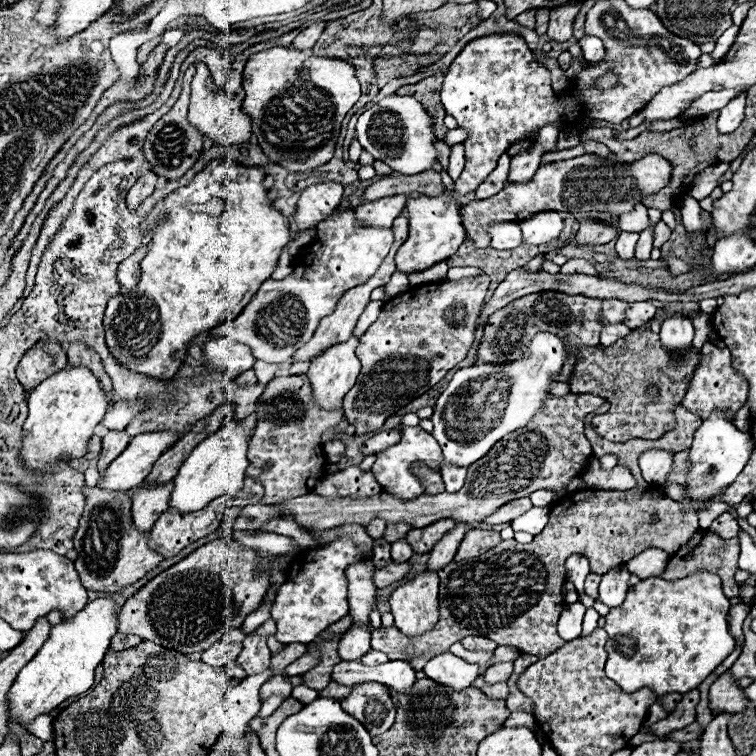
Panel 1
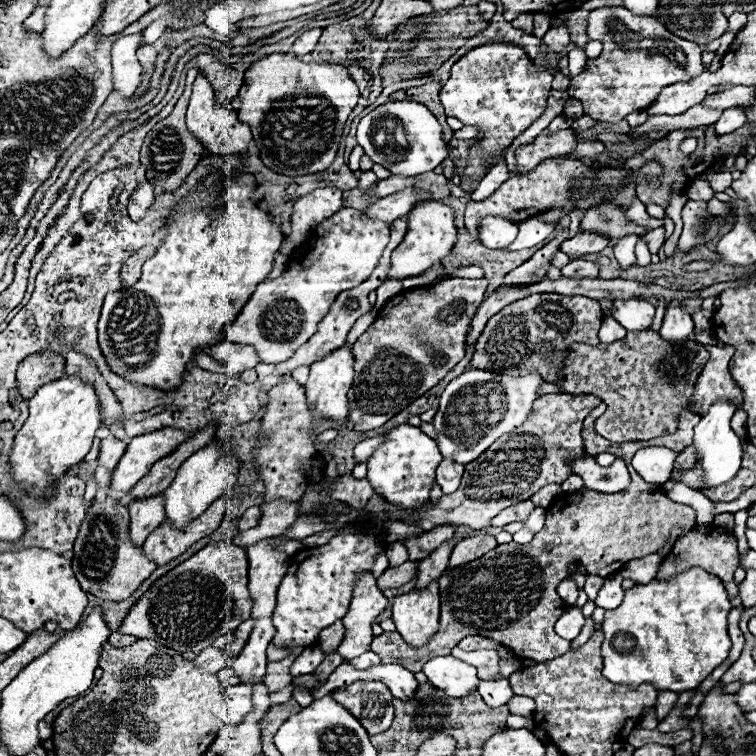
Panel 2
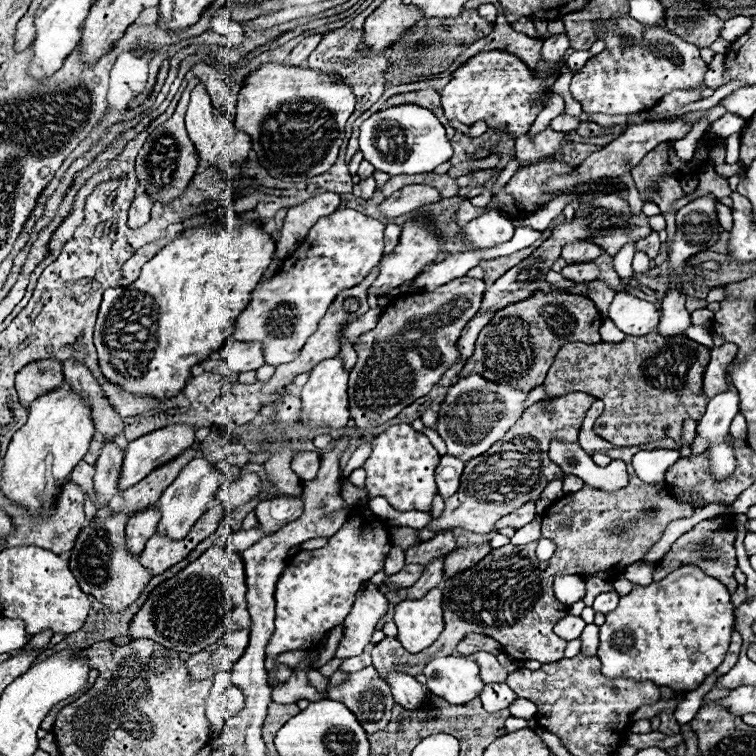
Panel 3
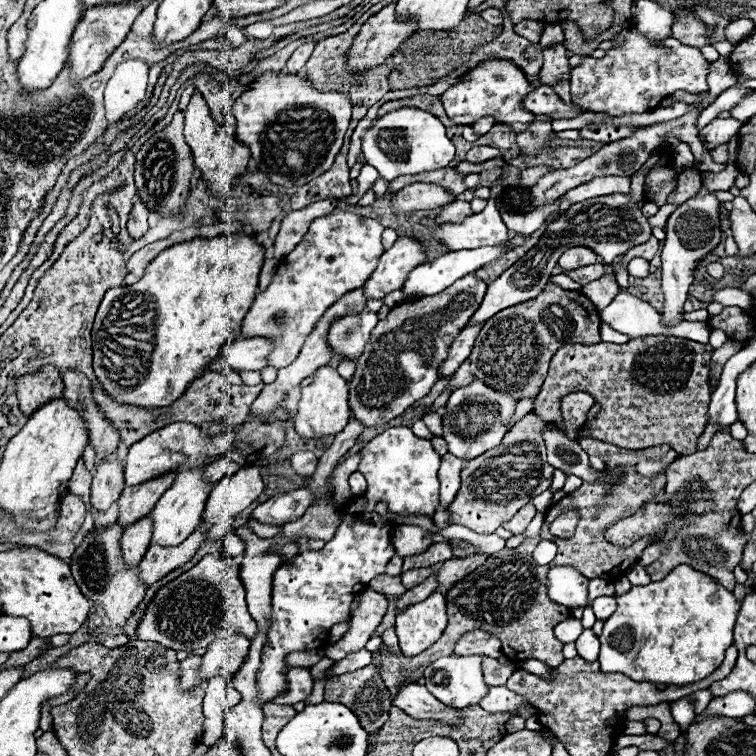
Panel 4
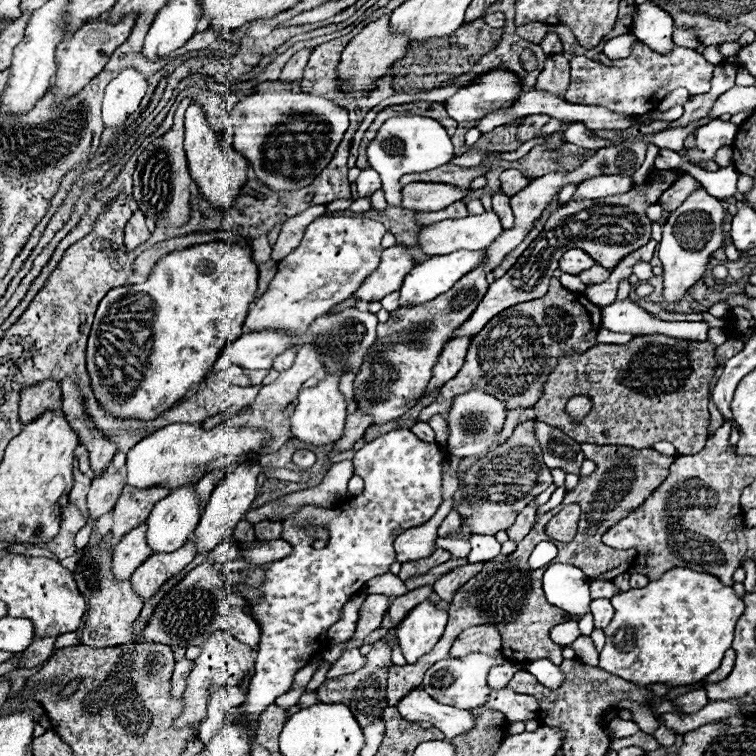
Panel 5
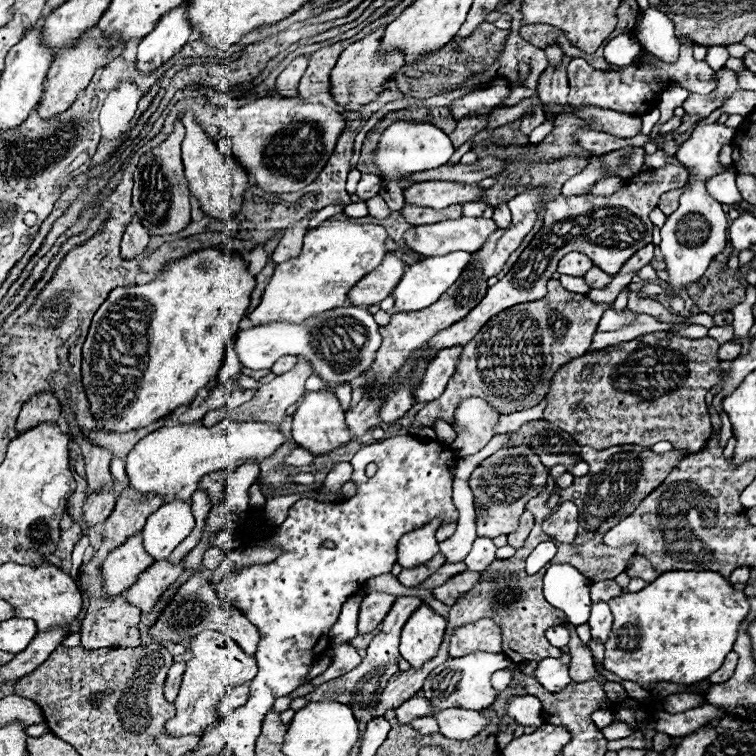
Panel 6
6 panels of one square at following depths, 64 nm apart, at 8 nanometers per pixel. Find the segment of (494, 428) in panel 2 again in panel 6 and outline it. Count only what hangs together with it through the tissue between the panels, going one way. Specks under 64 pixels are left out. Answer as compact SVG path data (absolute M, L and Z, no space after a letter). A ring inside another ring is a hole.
M466 398L456 410L456 440L450 444L452 452L458 458L480 452L494 436L492 428L498 422L498 416L500 414L494 412L494 408L490 408L484 400Z

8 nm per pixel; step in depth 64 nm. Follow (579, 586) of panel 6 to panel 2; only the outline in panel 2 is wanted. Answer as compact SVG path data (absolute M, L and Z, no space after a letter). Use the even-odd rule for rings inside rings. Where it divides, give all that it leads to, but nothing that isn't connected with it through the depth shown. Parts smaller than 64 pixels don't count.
M562 580L560 584L558 584L558 596L568 604L568 606L572 606L574 602L576 602L576 598L578 598L578 586L576 586L576 582L574 580Z

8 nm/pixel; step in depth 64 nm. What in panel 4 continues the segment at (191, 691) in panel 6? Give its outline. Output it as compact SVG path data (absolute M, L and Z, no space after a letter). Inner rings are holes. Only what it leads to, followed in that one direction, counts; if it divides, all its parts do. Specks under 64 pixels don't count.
M220 630L212 644L208 644L208 652L202 656L202 664L198 668L202 682L208 682L216 676L232 678L240 666L244 664L250 650L250 642L228 630Z

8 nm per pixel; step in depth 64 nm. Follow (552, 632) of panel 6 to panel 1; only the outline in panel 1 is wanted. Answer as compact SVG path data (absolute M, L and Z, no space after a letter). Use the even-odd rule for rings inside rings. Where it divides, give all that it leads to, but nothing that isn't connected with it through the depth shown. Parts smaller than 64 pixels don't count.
M576 602L576 604L566 604L566 608L562 610L562 616L560 616L560 620L558 620L558 634L560 634L566 642L570 642L570 640L574 640L574 638L580 636L584 612L586 612L586 608L584 608L580 602Z

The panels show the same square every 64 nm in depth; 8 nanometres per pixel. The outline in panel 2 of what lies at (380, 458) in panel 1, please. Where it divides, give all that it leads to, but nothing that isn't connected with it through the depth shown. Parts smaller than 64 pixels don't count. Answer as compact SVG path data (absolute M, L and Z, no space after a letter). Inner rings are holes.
M400 424L384 434L384 442L368 460L368 482L374 494L384 496L388 502L400 508L418 508L430 500L430 490L434 484L436 466L442 462L442 454L436 442L426 436L420 428L410 424Z

